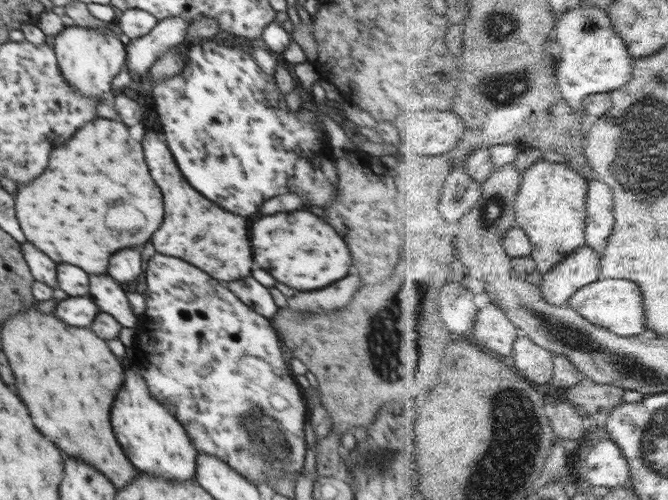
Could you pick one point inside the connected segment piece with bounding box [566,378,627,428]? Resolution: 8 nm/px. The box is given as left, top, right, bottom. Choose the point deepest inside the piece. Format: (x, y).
(599, 402)

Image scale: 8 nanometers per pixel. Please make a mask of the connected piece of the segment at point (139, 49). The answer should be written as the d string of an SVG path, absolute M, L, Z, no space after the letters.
M179 16L158 21L149 34L132 39L126 47L125 70L132 75L146 74L162 55L166 55L166 50L184 45L188 28L190 20Z

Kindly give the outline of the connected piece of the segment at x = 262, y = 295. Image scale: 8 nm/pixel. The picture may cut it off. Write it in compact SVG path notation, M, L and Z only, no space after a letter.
M252 276L246 280L236 280L225 284L246 307L254 310L257 314L272 319L278 311L278 306L274 304L270 292L266 286L256 282Z

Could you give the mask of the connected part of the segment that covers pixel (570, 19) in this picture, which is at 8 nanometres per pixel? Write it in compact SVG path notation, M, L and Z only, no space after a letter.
M591 4L591 6L580 5L576 9L560 13L558 20L554 31L554 40L563 48L562 56L557 64L558 89L564 94L568 104L574 107L576 115L583 120L586 115L585 99L596 94L611 94L613 91L628 86L633 79L637 59L630 53L626 39L614 28L613 17L610 16L606 8L600 8L595 4Z

